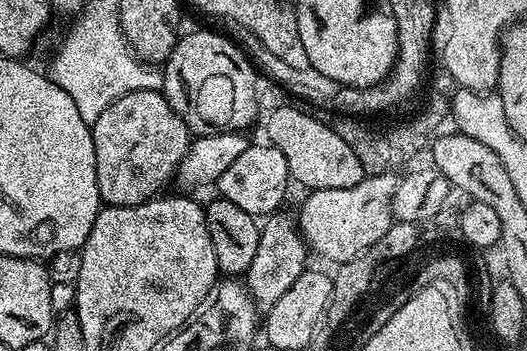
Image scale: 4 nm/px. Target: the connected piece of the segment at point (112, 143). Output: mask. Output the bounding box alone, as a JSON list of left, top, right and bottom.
[91,90,191,206]

